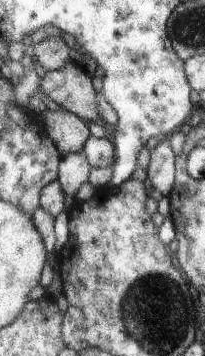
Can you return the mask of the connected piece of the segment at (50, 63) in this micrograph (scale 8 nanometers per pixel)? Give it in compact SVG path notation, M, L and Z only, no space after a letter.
M51 36L33 44L36 60L45 72L60 71L66 63L72 61L74 52L61 37Z

